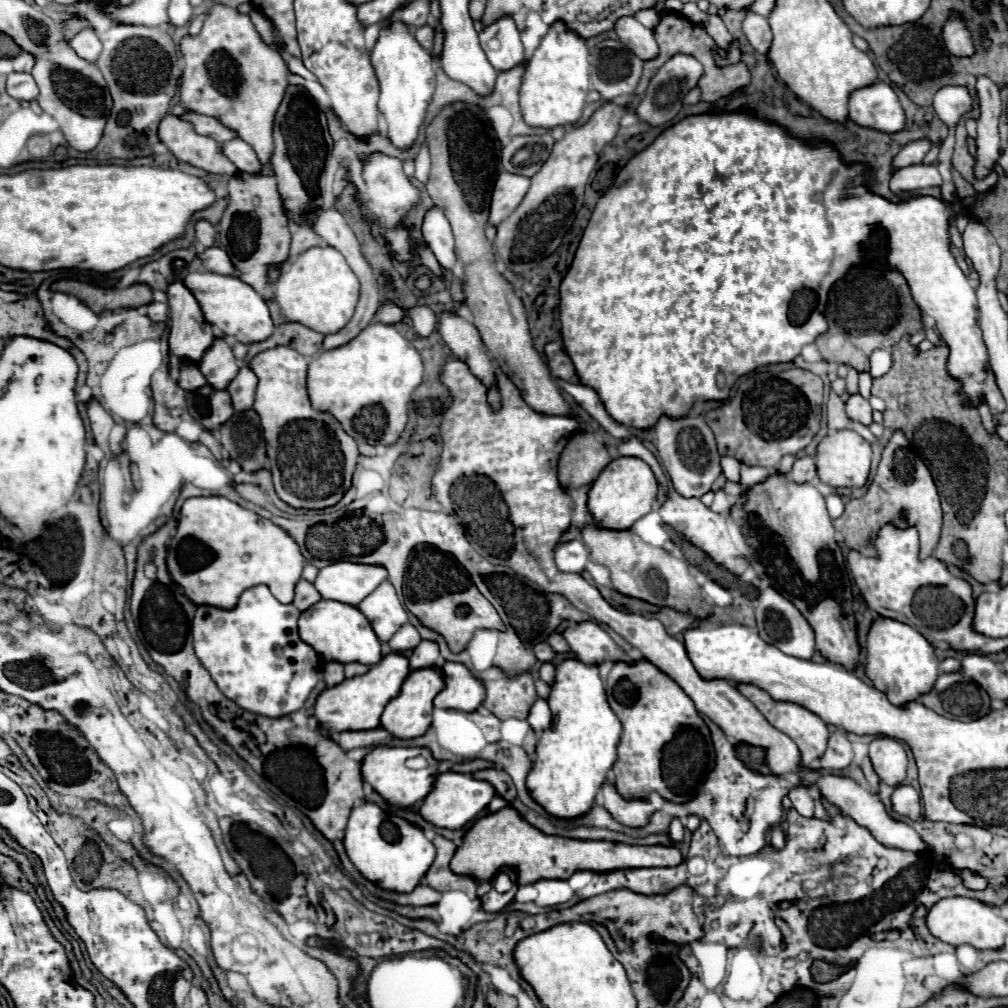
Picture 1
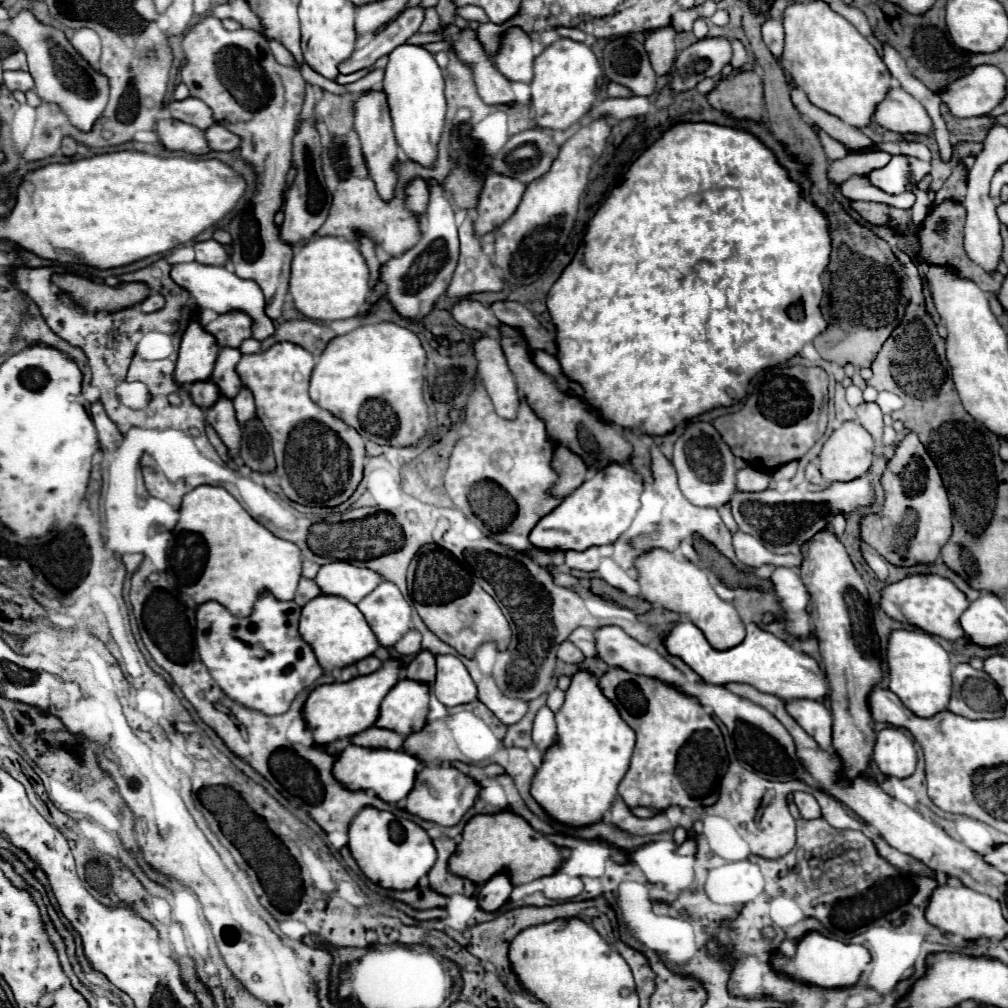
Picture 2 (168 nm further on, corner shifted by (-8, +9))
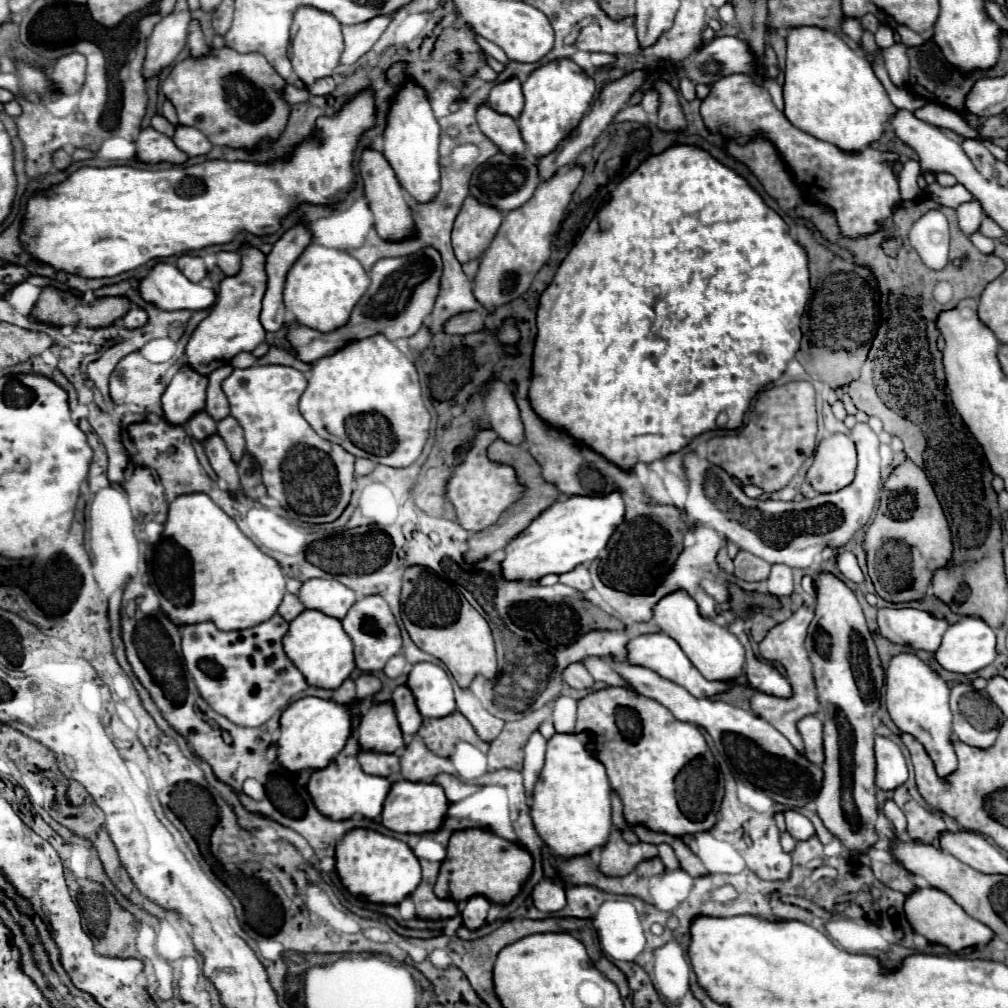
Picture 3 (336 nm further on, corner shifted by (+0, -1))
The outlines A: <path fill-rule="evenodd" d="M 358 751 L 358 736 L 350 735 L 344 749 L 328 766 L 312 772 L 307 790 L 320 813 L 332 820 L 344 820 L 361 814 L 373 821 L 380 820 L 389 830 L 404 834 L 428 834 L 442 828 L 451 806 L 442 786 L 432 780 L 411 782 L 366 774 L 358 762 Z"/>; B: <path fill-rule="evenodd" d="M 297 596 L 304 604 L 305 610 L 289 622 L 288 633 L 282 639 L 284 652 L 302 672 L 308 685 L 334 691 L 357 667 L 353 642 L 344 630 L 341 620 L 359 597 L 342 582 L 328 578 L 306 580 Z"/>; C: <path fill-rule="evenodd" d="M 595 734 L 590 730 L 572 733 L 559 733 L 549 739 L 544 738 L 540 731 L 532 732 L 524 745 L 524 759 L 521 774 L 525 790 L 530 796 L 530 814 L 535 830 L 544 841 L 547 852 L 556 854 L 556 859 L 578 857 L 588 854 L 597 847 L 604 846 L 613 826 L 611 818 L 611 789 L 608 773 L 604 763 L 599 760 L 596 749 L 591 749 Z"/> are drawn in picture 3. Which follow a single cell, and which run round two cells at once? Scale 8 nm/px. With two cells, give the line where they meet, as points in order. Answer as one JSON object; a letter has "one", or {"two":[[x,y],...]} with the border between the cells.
{"A":{"two":[[394,780],[383,801],[380,819]]},"B":{"two":[[305,609],[318,609],[340,620]]},"C":{"two":[[547,739],[544,765],[530,795]]}}

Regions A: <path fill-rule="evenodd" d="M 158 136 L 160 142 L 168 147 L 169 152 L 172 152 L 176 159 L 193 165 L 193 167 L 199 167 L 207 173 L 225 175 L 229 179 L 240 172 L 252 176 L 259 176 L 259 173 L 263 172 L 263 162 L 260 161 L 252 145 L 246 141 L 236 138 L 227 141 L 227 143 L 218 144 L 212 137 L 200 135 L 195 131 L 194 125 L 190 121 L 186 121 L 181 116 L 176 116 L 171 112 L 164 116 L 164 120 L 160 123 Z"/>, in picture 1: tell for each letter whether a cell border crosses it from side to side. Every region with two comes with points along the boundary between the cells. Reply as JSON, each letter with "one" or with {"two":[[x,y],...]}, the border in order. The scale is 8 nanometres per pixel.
{"A":{"two":[[221,144],[223,154],[240,171]]}}

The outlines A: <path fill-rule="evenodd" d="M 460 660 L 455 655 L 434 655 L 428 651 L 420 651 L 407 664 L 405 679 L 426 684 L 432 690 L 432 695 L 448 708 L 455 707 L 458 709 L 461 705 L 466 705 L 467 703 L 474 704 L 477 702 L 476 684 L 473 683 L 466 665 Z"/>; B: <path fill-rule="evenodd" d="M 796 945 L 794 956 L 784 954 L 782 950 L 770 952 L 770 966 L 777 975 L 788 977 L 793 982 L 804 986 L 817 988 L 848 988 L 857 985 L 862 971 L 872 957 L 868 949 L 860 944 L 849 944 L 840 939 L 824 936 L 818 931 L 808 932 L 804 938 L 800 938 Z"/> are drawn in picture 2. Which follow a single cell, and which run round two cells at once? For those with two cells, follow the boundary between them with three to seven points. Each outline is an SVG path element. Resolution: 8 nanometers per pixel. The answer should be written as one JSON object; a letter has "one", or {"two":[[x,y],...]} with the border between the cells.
{"A":{"two":[[435,655],[435,675],[432,689]]},"B":"one"}

